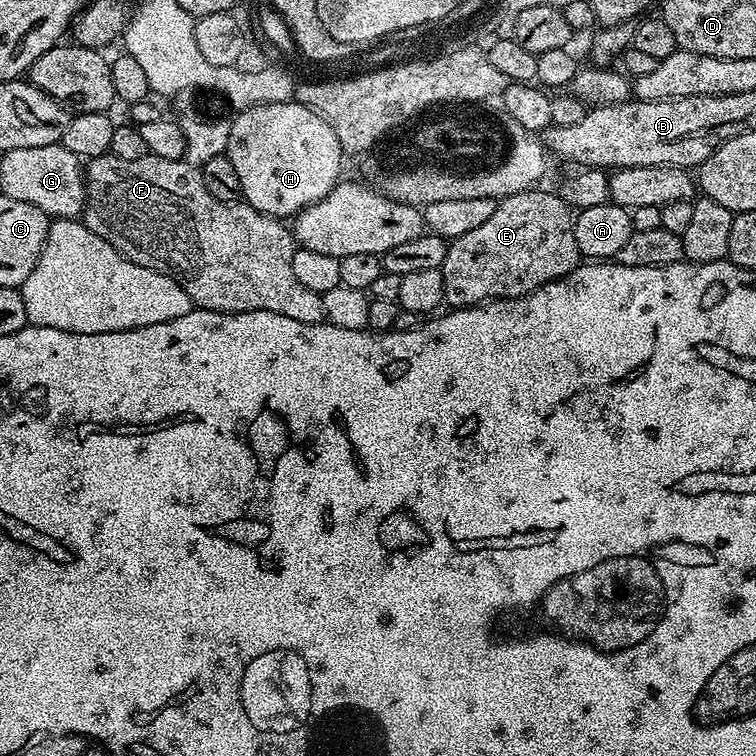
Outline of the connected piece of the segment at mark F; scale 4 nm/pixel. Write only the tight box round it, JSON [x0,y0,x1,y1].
[82,154,325,324]

